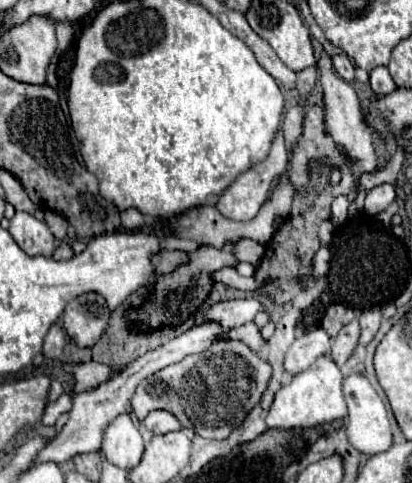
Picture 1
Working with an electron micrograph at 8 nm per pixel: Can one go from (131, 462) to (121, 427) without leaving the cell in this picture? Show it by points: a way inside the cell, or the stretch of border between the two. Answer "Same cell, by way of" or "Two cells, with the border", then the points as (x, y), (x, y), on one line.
Same cell, by way of (128, 449)

